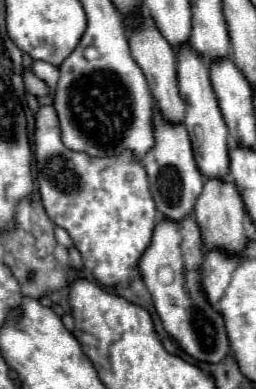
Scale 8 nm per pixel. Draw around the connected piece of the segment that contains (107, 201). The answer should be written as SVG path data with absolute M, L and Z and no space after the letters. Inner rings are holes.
M52 106L38 110L34 140L42 204L52 222L70 234L86 270L102 286L140 278L138 260L152 242L158 218L144 166L130 152L112 158L90 158L82 152L70 152L60 140L58 116Z

